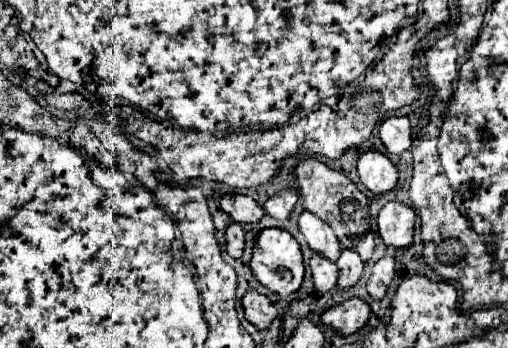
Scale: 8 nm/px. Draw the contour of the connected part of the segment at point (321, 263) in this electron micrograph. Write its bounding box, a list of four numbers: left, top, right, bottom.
[309,252,337,290]

